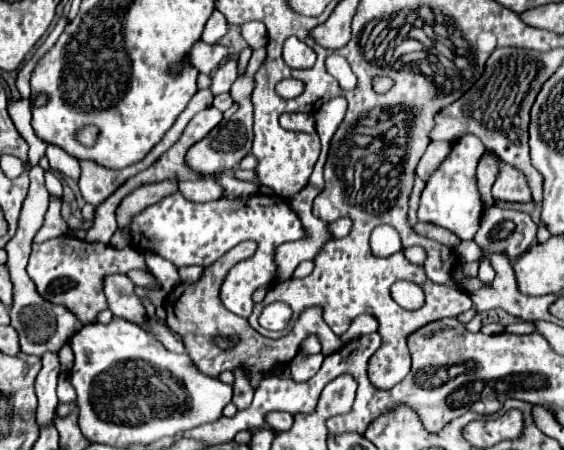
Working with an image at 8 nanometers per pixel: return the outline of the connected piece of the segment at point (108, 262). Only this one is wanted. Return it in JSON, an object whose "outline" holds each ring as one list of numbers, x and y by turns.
{"outline":[[59,236,43,244,33,244,27,274,45,300,49,300,51,304,65,306,79,318,81,324,91,324,97,320,97,314,107,308,107,298,103,294,103,278,109,274,142,268,147,268,143,252,131,246,117,250,109,244,89,244,73,236]]}

